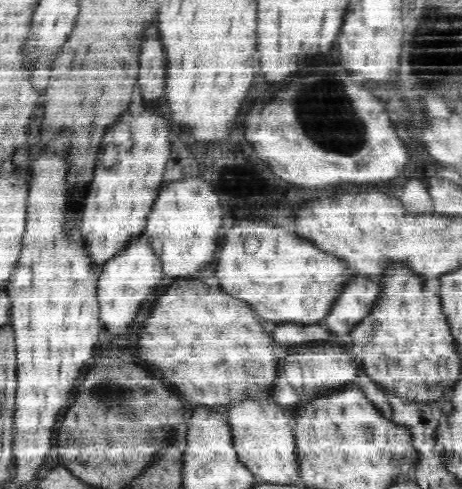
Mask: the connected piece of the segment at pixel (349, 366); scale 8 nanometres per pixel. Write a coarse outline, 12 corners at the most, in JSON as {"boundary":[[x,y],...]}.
{"boundary":[[339,344],[284,351],[273,399],[295,421],[340,392],[357,361]]}

